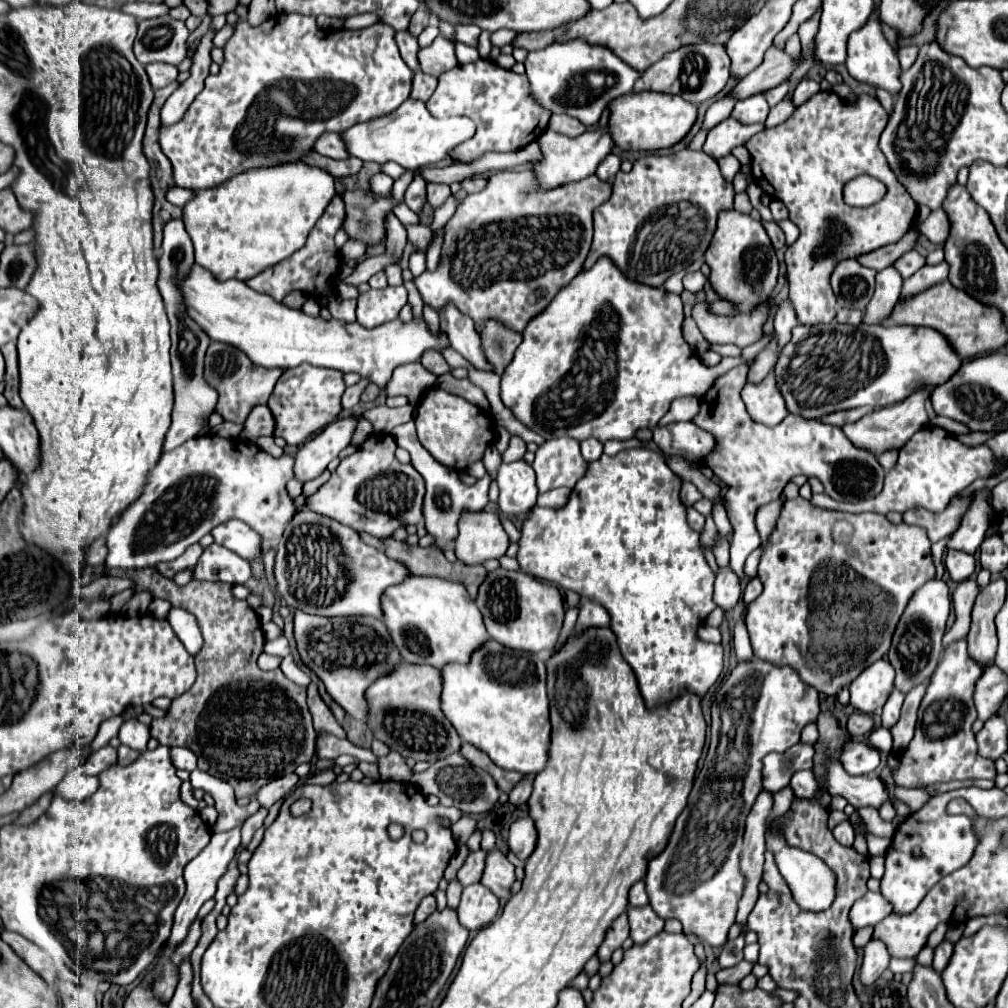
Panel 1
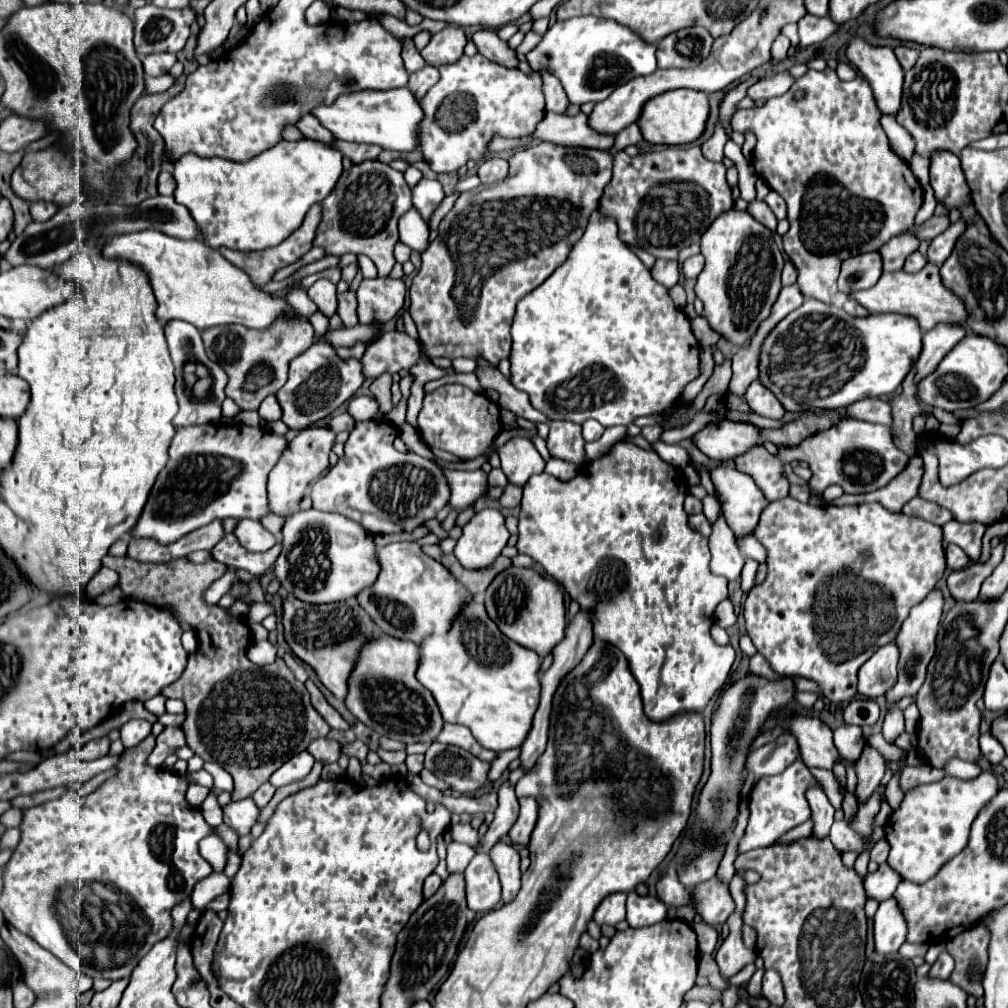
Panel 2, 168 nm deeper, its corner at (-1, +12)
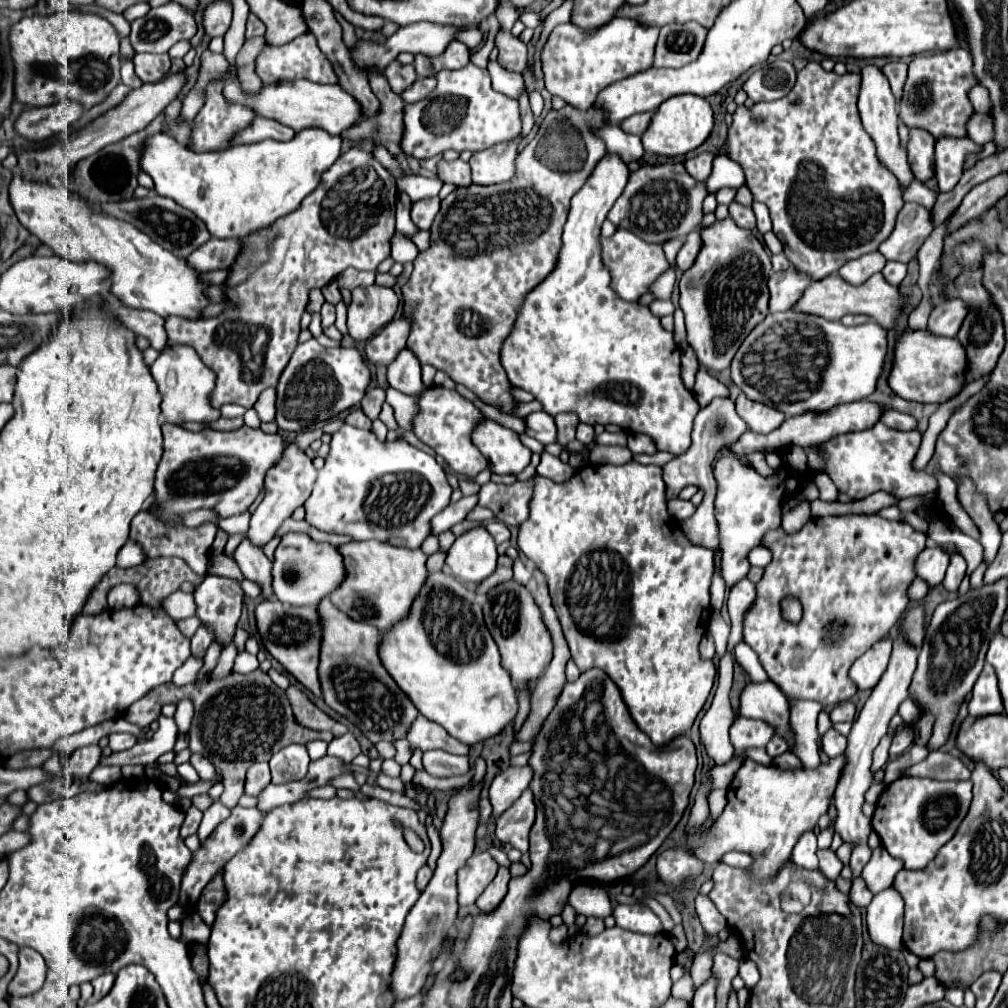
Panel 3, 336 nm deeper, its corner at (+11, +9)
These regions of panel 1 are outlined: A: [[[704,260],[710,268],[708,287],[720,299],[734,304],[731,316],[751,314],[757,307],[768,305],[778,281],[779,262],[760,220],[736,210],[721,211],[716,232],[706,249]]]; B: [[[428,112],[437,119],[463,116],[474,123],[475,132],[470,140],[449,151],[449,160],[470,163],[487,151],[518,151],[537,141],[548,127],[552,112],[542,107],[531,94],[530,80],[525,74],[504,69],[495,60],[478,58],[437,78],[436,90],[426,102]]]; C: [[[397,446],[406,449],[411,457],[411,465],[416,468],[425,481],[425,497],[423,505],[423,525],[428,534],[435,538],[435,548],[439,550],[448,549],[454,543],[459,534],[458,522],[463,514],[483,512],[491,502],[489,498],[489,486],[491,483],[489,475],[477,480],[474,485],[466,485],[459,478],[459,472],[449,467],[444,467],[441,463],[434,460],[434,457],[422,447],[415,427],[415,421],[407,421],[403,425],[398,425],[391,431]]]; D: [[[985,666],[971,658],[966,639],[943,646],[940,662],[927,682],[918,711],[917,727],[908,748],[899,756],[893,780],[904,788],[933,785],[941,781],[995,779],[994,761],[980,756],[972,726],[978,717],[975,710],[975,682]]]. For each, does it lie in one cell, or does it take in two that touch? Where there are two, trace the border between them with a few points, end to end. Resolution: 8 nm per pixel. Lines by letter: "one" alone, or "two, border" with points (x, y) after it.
A: one
B: one
C: one
D: one

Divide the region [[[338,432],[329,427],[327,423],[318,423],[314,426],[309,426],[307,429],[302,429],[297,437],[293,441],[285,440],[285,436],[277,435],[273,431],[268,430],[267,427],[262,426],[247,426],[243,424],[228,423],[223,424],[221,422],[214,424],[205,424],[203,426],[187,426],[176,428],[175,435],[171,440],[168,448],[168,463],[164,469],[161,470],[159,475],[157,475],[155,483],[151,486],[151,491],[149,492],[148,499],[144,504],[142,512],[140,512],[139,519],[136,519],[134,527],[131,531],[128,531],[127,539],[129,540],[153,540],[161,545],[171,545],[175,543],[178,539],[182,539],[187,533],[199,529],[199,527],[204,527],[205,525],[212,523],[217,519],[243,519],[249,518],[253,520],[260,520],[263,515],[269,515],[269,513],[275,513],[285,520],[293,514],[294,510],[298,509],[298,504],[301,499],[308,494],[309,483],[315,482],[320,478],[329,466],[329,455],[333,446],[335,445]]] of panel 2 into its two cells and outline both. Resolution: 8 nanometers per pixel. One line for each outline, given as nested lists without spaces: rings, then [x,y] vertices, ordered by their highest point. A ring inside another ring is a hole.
[[[218,422],[176,428],[168,448],[168,463],[151,486],[140,517],[136,519],[131,531],[128,531],[127,539],[153,540],[161,545],[171,545],[187,533],[217,519],[260,520],[263,515],[269,515],[272,512],[269,508],[268,476],[287,447],[288,441],[285,440],[285,436],[277,435],[262,426]]]
[[[323,422],[302,429],[297,437],[288,443],[287,449],[283,451],[268,476],[269,508],[273,514],[286,520],[298,509],[299,502],[308,494],[309,483],[318,480],[329,466],[329,455],[336,443],[337,434],[329,424]]]

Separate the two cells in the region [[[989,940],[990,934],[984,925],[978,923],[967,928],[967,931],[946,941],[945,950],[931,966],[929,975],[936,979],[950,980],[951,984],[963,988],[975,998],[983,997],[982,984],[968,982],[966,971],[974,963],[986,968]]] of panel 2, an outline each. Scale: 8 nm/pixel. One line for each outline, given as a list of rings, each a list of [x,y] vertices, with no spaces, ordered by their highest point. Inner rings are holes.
[[[978,923],[946,941],[945,950],[950,952],[954,960],[954,969],[949,977],[950,983],[963,988],[967,994],[975,998],[983,997],[984,989],[982,984],[968,982],[966,971],[968,966],[974,963],[980,964],[983,969],[986,968],[989,940],[987,928]]]
[[[944,950],[940,953],[939,957],[933,966],[930,968],[929,975],[931,977],[935,977],[936,979],[949,980],[951,976],[951,972],[954,969],[954,960],[953,956],[951,956],[950,952]]]

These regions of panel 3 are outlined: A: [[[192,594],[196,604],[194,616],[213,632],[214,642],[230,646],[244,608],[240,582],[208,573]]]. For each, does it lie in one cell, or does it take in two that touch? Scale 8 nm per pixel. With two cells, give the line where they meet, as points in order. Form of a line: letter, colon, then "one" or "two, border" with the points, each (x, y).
A: one

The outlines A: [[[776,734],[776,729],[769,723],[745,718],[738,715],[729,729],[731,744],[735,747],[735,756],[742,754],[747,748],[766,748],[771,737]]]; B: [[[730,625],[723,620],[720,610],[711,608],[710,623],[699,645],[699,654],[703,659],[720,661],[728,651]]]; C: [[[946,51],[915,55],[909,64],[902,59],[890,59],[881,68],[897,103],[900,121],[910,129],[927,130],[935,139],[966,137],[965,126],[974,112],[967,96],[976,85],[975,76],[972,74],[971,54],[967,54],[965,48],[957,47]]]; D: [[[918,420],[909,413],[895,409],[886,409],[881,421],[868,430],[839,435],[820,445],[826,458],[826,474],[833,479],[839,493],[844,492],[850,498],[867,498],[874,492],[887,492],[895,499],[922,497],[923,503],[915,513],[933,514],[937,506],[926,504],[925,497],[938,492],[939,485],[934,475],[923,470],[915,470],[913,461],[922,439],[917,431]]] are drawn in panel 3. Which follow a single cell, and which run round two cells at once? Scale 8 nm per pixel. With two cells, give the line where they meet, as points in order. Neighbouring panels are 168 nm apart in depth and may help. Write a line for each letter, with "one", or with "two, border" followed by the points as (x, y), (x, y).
A: one
B: two, border (707, 632), (714, 641), (715, 659)
C: two, border (908, 64), (906, 79), (897, 103)
D: two, border (880, 421), (895, 429), (916, 429)

